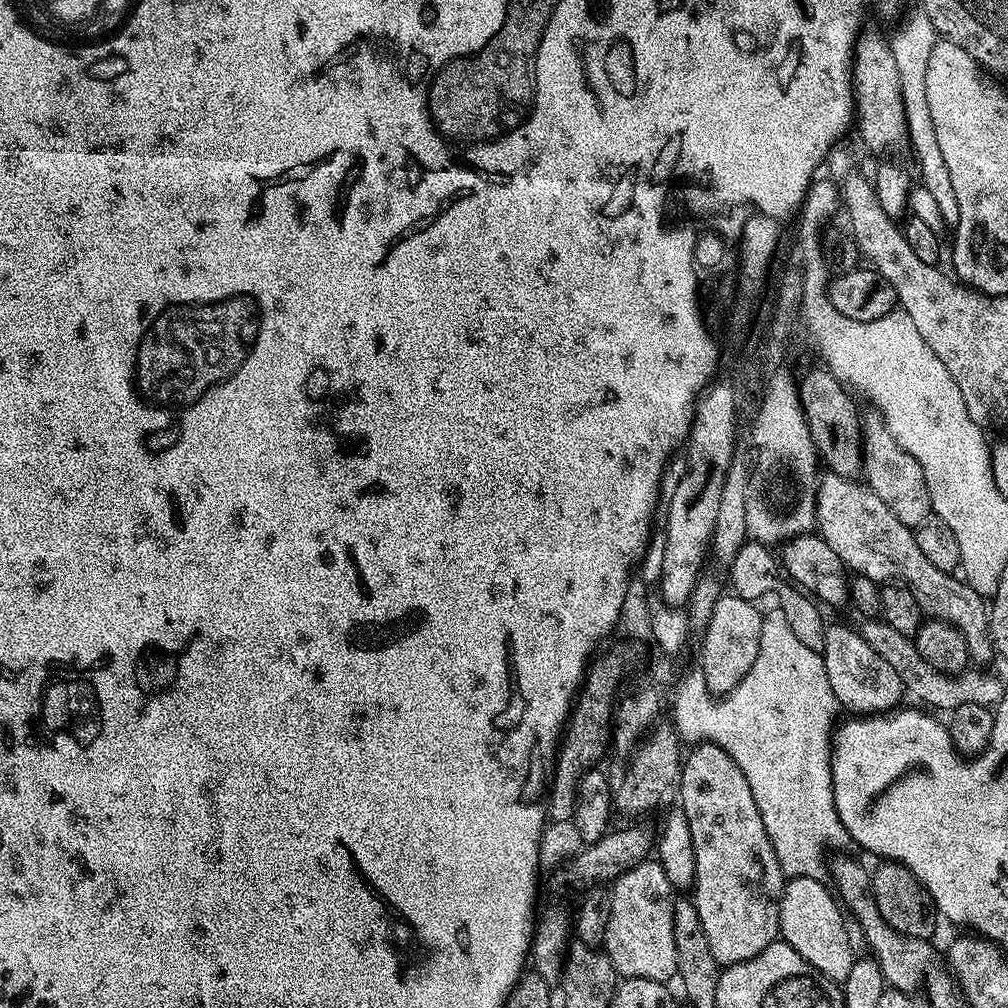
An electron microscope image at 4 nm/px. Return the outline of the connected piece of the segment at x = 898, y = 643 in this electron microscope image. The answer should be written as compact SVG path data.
M883 618L865 619L862 624L864 625L859 625L858 628L860 637L866 642L870 642L874 654L880 655L898 674L898 678L902 678L905 693L909 697L913 696L914 699L921 700L921 702L916 702L929 709L945 708L945 710L951 710L966 702L995 706L1006 694L1003 682L994 673L984 672L988 670L981 670L976 666L955 674L934 670L934 666L930 666L922 658L922 654L918 654L913 637L898 634L898 630L894 630L894 626L887 624Z

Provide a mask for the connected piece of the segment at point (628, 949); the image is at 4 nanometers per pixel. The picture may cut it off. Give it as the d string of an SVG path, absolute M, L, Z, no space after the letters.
M655 859L626 870L610 888L610 922L604 927L603 951L612 959L617 973L624 978L646 978L668 982L676 976L676 947L674 946L674 890L666 878L666 870Z

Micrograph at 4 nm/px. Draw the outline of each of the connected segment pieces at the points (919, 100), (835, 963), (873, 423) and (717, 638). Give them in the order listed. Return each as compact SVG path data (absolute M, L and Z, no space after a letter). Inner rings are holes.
M915 10L900 24L896 33L891 33L890 43L894 62L898 62L898 82L902 94L902 104L906 110L908 123L908 144L913 153L919 148L938 146L938 134L934 131L934 118L930 118L930 105L926 99L926 70L930 67L930 54L938 39L936 27L922 10Z
M791 877L780 896L779 924L783 943L798 951L820 973L842 984L853 970L856 955L850 949L845 930L845 915L835 895L819 879Z
M872 410L862 420L862 447L864 450L864 470L862 480L868 489L874 492L886 506L894 512L898 520L906 527L916 529L932 512L932 499L928 493L928 477L922 474L922 466L890 434L886 422L880 413Z
M721 594L714 606L713 614L710 615L710 622L702 639L700 648L700 661L698 667L702 675L706 678L706 686L716 698L723 698L728 693L733 692L750 674L750 666L754 666L754 658L758 658L758 642L762 638L762 622L764 621L761 609L756 609L757 605L751 600L743 600L735 594Z

